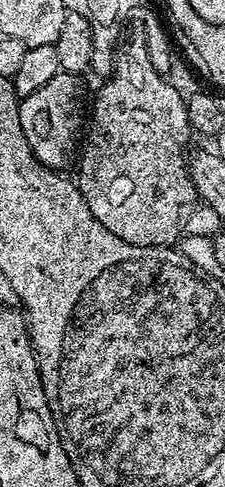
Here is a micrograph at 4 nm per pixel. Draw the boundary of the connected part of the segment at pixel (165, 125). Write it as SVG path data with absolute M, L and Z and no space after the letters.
M137 31L128 37L129 34L118 44L113 54L113 71L100 82L101 90L93 101L93 110L90 113L88 110L87 128L79 145L81 158L77 161L75 184L91 215L103 223L111 235L119 235L128 245L169 247L178 240L183 210L195 201L187 153L185 157L185 144L191 136L186 98L165 78L166 74L151 63L144 32Z

